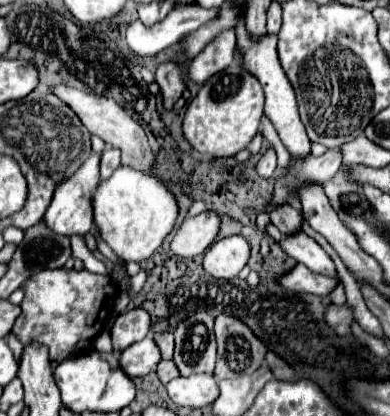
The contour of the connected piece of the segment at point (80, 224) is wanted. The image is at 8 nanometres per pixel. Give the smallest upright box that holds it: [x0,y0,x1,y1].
[43,153,99,237]

